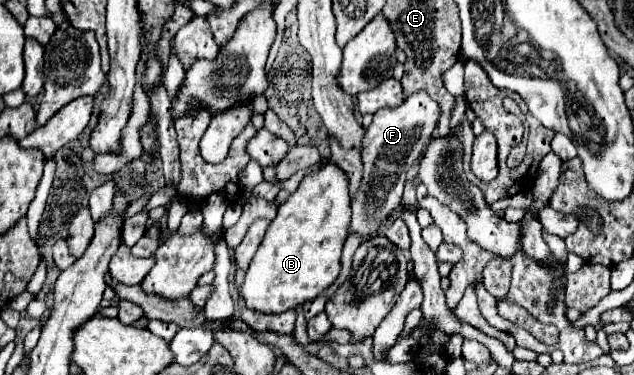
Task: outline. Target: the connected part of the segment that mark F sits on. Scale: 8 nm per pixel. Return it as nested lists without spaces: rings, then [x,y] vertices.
[[[413,93],[405,103],[395,109],[381,109],[373,115],[373,123],[363,135],[363,177],[361,185],[351,197],[351,225],[349,233],[357,233],[363,241],[369,241],[379,235],[379,227],[401,203],[405,173],[415,159],[421,157],[421,151],[429,137],[435,131],[435,121],[439,119],[439,105],[427,97],[427,93]]]

